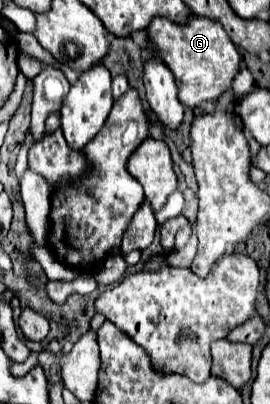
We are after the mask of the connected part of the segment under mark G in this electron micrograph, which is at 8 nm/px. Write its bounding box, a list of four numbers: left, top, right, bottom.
[147,16,241,108]

